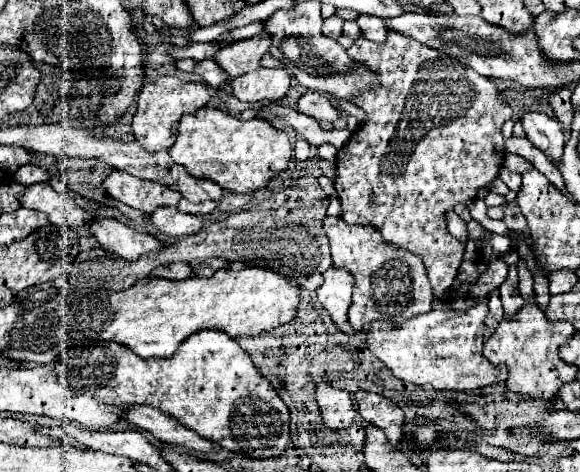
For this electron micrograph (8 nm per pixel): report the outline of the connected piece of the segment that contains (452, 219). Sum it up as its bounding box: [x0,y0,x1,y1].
[449,213,469,243]

